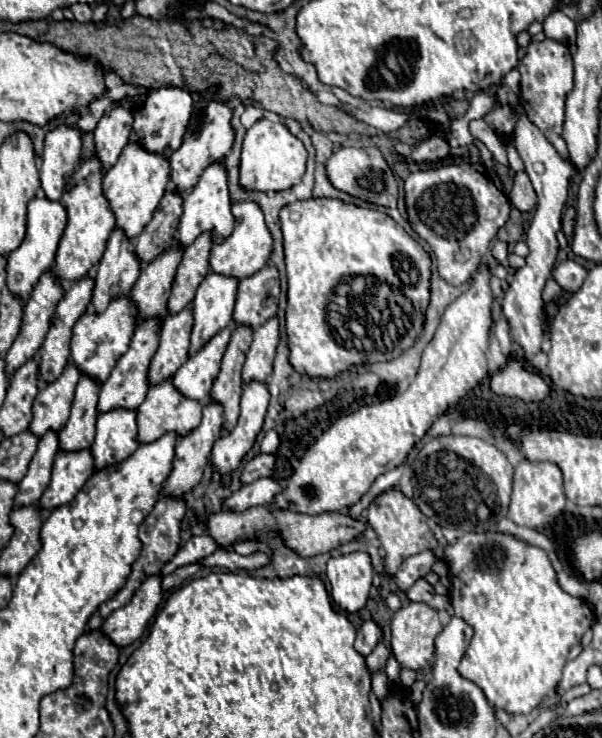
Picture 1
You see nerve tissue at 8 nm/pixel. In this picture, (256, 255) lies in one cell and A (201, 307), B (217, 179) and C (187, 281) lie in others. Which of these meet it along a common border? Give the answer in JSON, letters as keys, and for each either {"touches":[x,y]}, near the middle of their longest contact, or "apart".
{"A":{"touches":[225,273]},"B":{"touches":[234,224]},"C":{"touches":[209,255]}}

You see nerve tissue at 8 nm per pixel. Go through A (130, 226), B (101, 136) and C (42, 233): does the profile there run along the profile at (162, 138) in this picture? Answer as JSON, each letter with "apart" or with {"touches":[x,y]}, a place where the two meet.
{"A":{"touches":[148,149]},"B":{"touches":[133,121]},"C":"apart"}

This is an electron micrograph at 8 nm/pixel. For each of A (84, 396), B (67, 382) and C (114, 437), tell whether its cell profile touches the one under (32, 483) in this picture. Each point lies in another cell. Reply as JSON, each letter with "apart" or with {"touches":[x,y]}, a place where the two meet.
{"A":{"touches":[58,440]},"B":{"touches":[48,430]},"C":"apart"}

